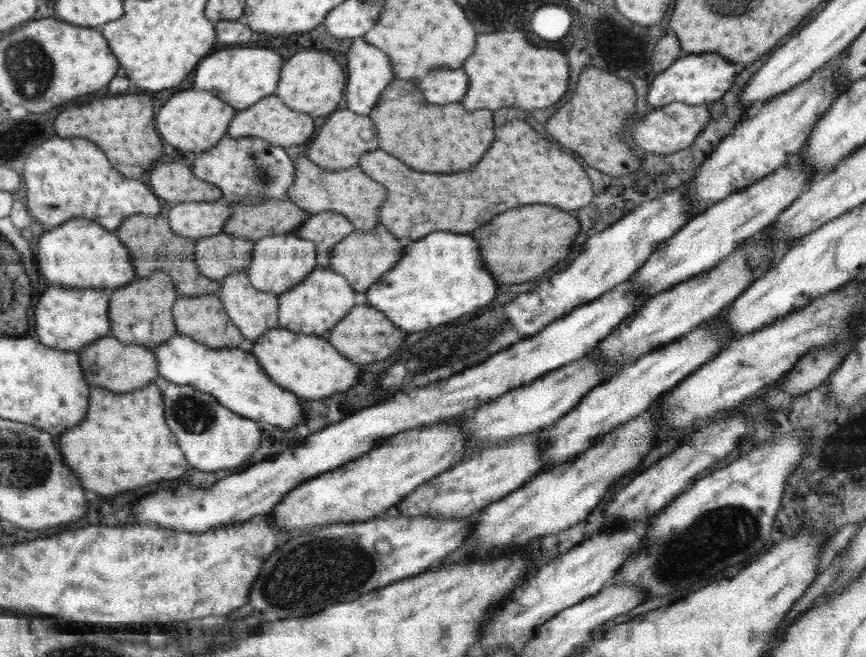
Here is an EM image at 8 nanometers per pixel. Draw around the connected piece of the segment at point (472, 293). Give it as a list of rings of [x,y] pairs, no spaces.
[[[432,232],[404,248],[402,260],[365,292],[366,305],[382,310],[398,330],[430,330],[464,314],[474,314],[496,298],[496,282],[484,268],[480,248],[470,236]]]

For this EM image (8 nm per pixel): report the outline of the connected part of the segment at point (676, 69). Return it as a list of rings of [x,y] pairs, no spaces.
[[[698,54],[698,56],[686,56],[676,60],[668,70],[657,74],[652,80],[646,102],[650,106],[663,107],[670,103],[686,103],[691,105],[712,104],[723,98],[734,84],[738,72],[742,73],[742,66],[730,64],[722,56],[716,54]]]

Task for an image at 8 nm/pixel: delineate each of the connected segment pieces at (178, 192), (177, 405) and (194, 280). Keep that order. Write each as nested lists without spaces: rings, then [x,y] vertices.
[[[180,162],[157,164],[147,181],[156,196],[176,205],[190,202],[212,202],[220,199],[222,191],[209,182],[198,180],[192,167]]]
[[[161,383],[161,386],[166,422],[176,436],[186,460],[198,470],[236,468],[260,448],[264,426],[258,426],[257,421],[228,410],[196,387],[174,383]]]
[[[132,215],[123,220],[115,231],[124,245],[132,251],[132,264],[136,268],[138,280],[162,270],[171,276],[173,286],[181,297],[200,297],[215,295],[221,287],[220,282],[200,274],[195,261],[196,240],[172,232],[169,220],[162,215]]]

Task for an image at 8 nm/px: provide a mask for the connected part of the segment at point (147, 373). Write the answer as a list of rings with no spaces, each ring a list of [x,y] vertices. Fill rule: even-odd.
[[[111,335],[84,347],[79,352],[79,360],[88,384],[111,389],[112,392],[132,392],[159,381],[159,361],[151,349],[136,344],[124,344]]]

